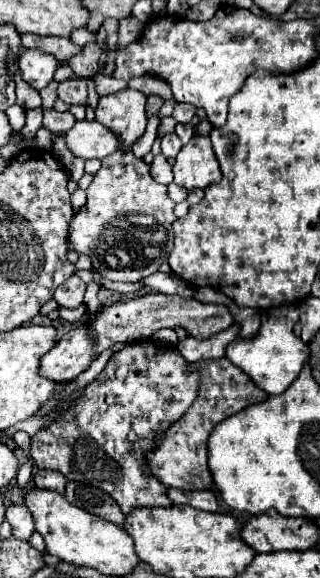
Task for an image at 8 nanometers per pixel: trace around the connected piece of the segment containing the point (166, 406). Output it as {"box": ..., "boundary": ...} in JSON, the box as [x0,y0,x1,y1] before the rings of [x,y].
{"box":[31,340,199,514],"boundary":[[[153,340],[131,344],[107,362],[103,372],[85,388],[83,396],[69,412],[53,422],[51,428],[39,430],[31,438],[33,462],[37,468],[61,472],[67,480],[99,486],[101,490],[111,494],[111,498],[115,498],[123,514],[129,514],[133,508],[139,506],[171,506],[165,494],[167,488],[147,472],[145,452],[155,446],[157,436],[163,434],[169,424],[173,424],[183,412],[187,412],[187,408],[195,400],[197,386],[199,374],[189,372],[189,364],[177,348],[161,346]]]}

